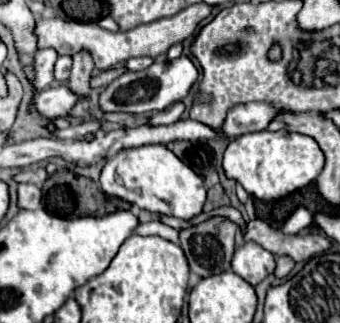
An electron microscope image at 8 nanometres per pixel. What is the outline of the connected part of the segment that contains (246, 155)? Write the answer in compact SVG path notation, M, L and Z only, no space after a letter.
M258 131L236 137L224 153L224 173L240 183L252 197L272 201L306 187L324 167L324 153L312 137L290 131Z

